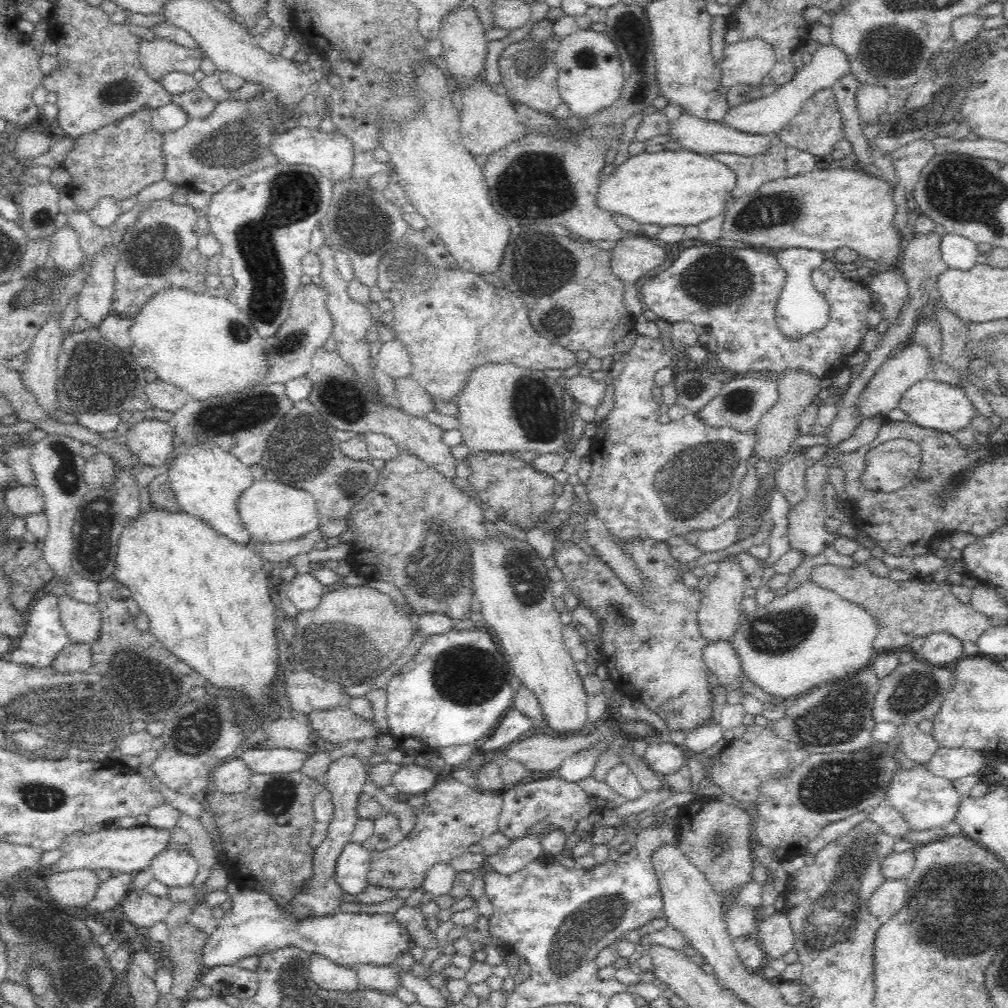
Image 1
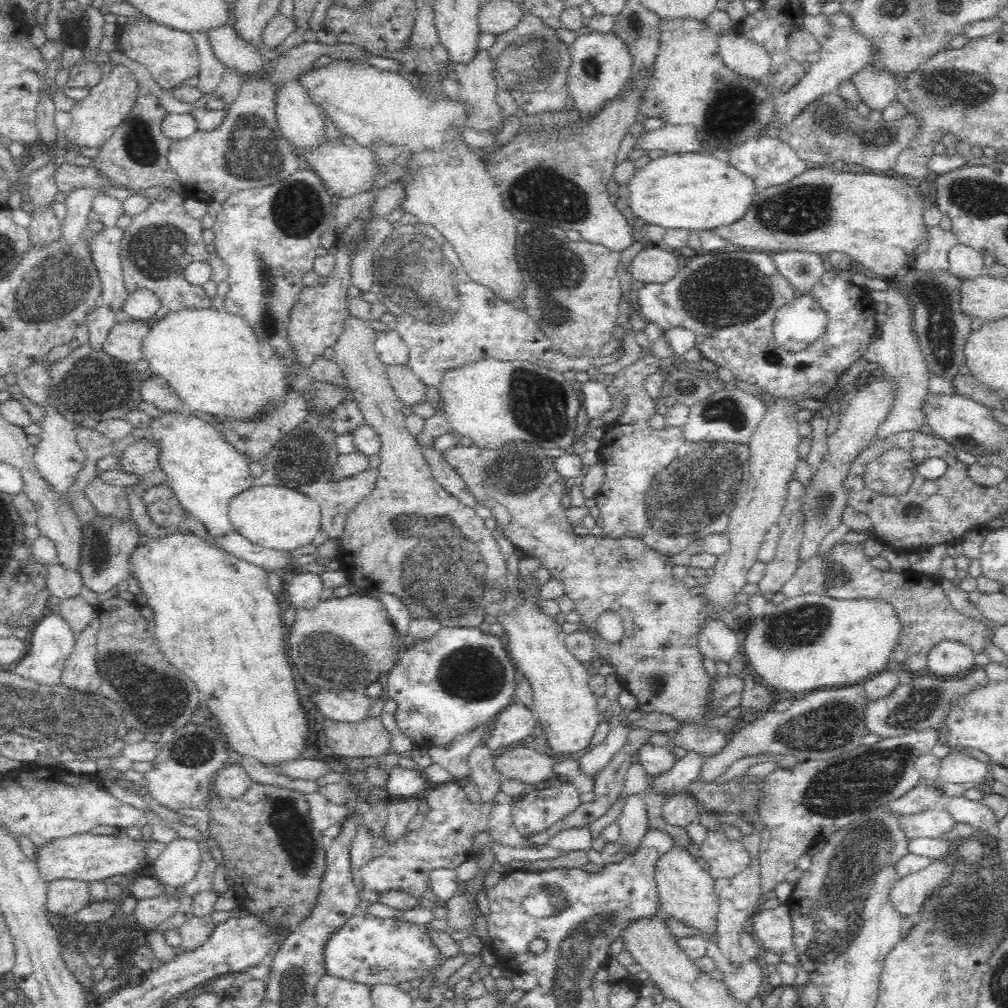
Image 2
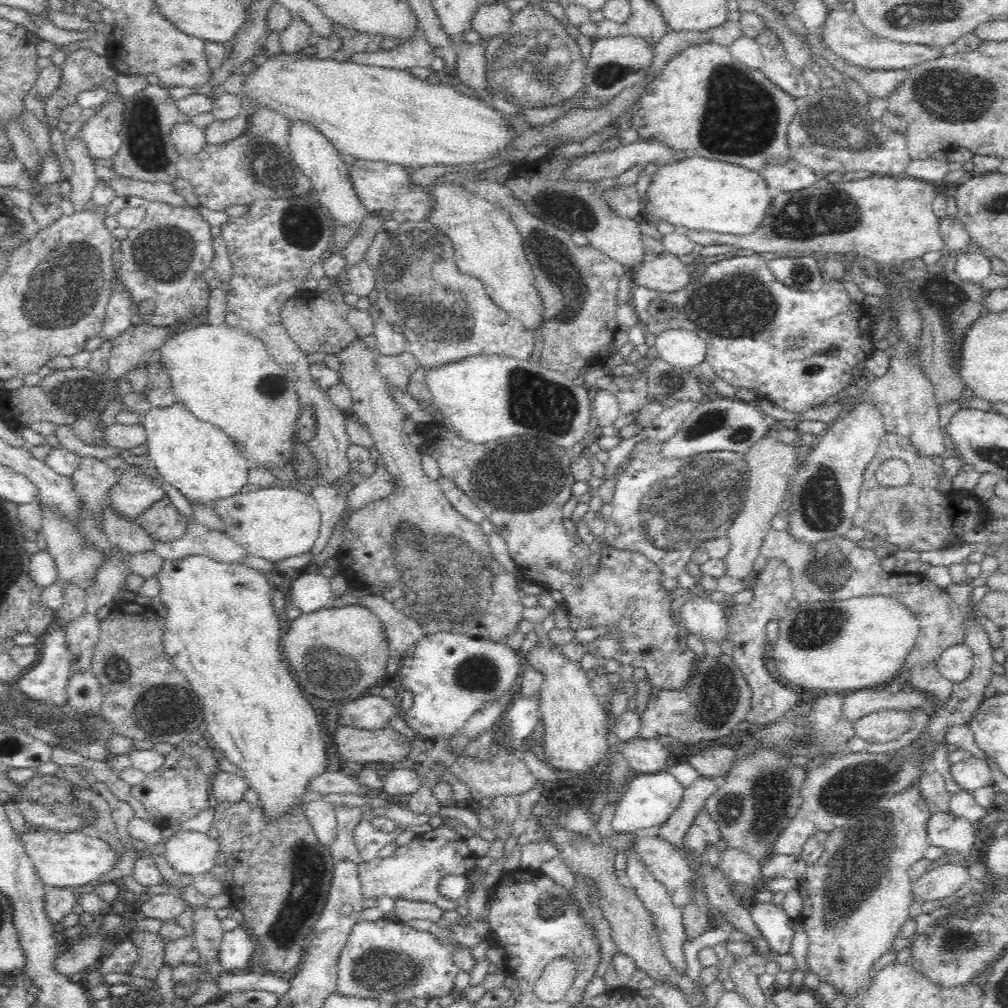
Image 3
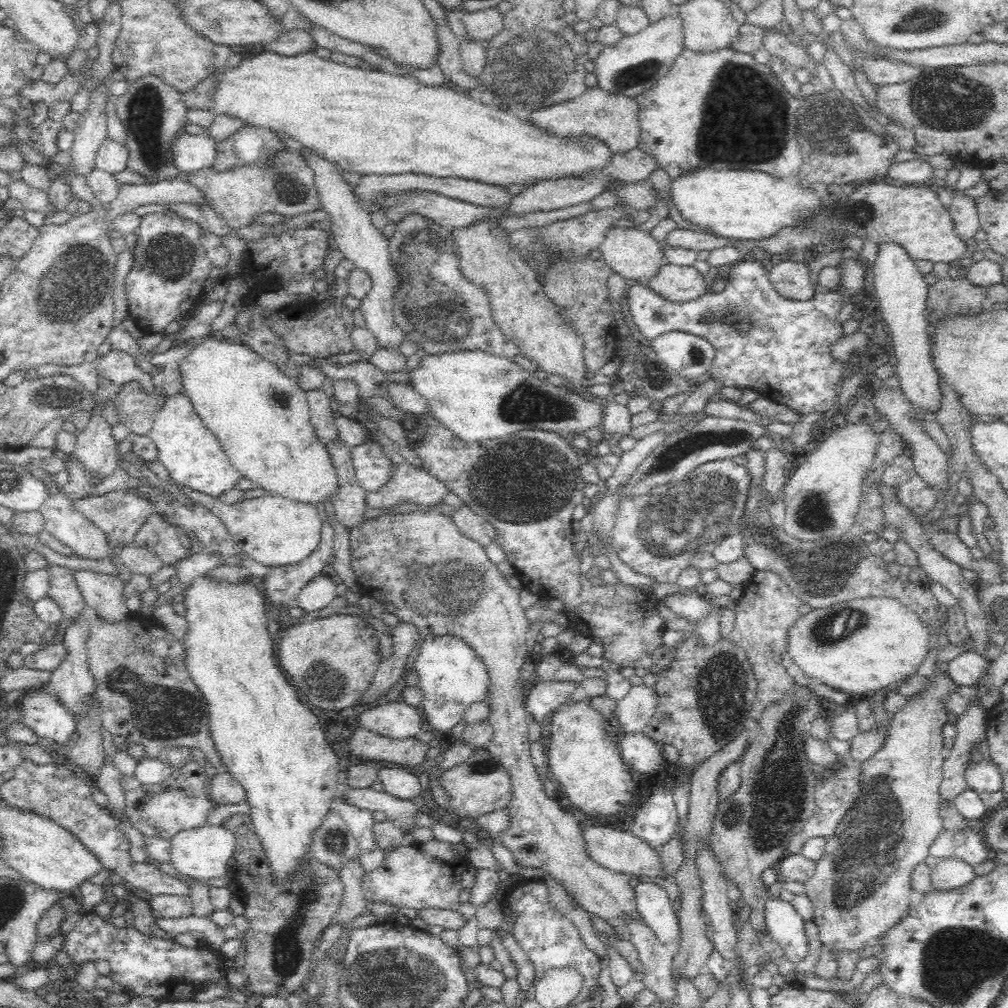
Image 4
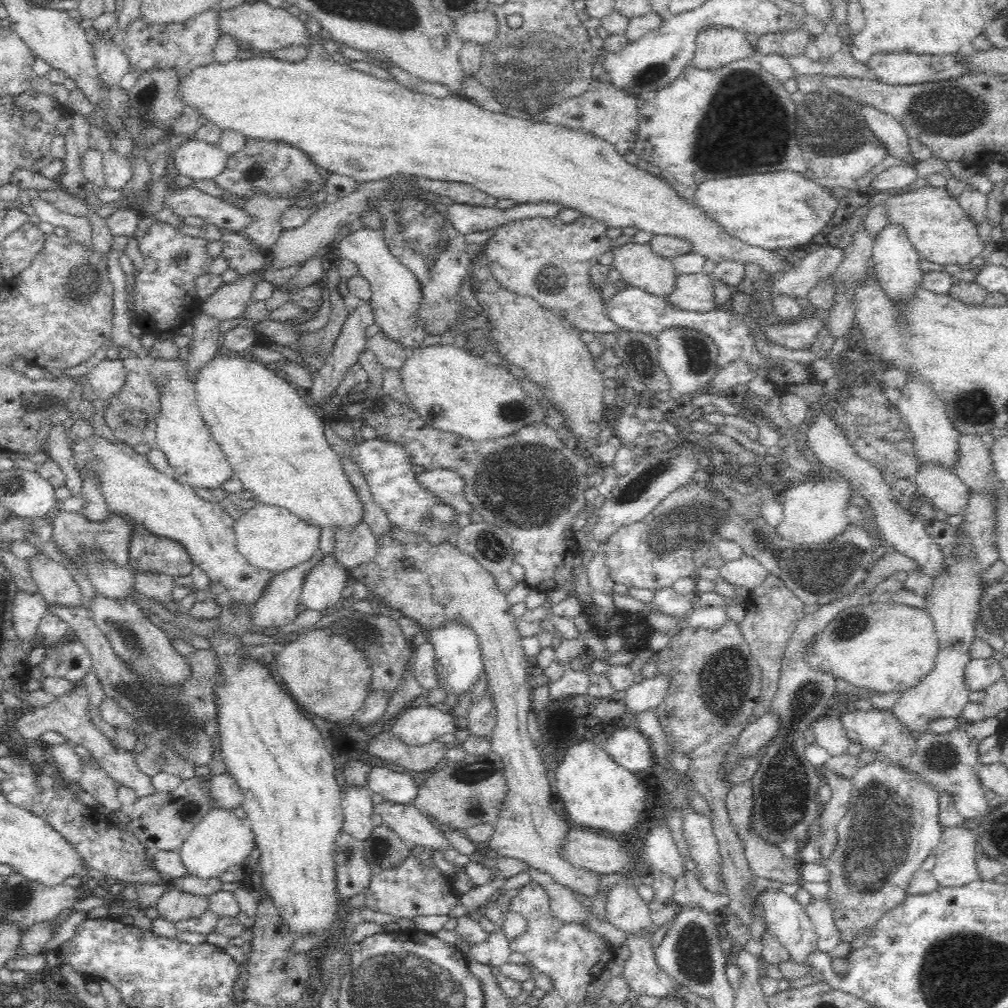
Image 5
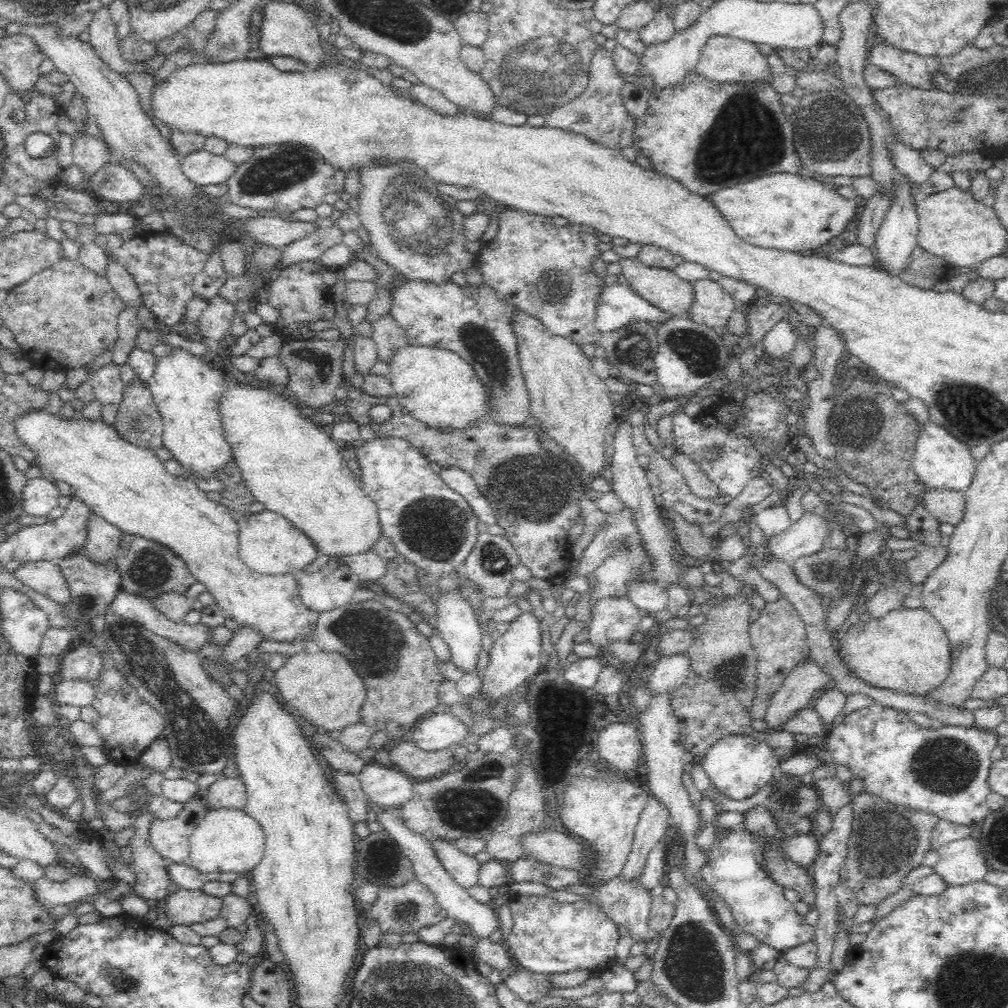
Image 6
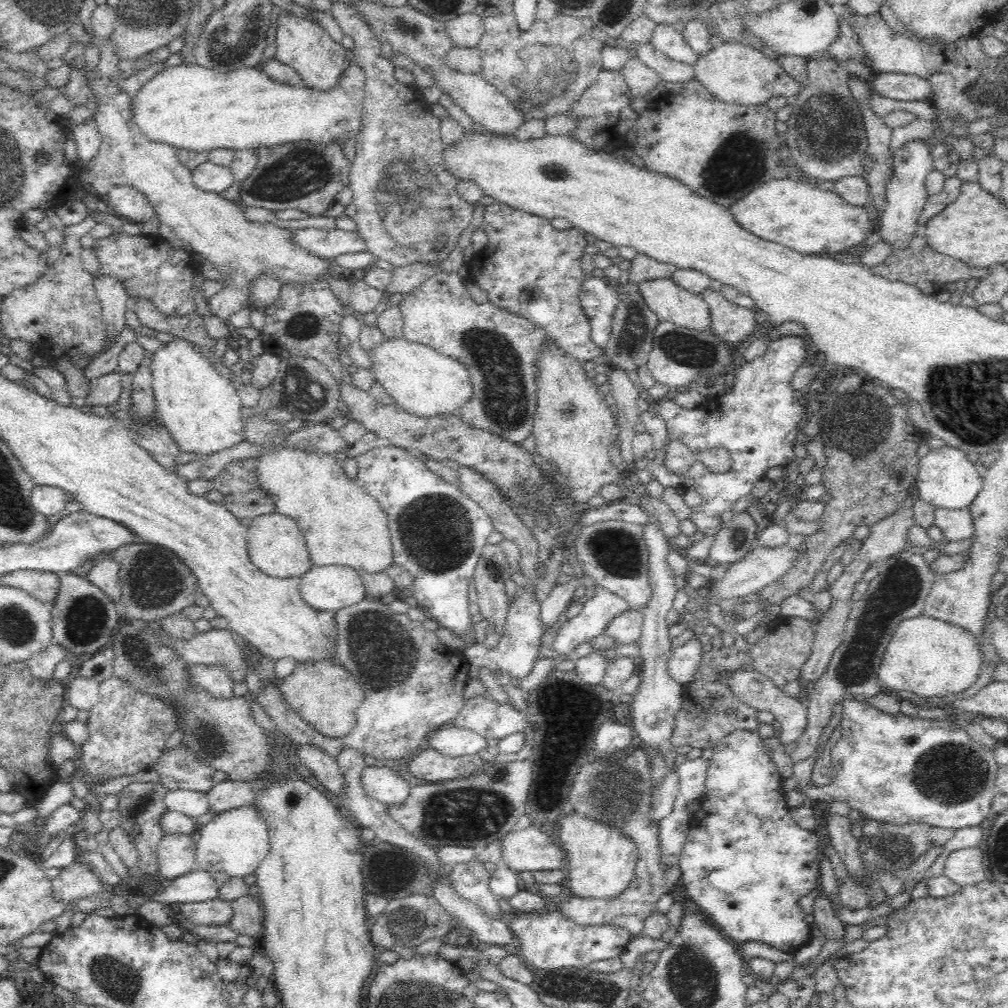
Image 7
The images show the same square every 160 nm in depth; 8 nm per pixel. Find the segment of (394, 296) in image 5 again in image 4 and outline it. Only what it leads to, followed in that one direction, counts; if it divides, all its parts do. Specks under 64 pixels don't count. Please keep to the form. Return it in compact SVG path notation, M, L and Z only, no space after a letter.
M306 147L300 150L300 156L306 166L313 172L313 185L318 195L320 206L330 222L327 227L331 233L333 245L342 249L344 258L350 260L356 268L366 270L372 280L372 288L361 300L361 312L364 315L365 327L376 337L377 345L388 350L396 350L408 338L403 330L395 323L392 314L392 297L399 282L396 268L389 254L389 240L380 229L372 224L370 212L358 199L354 186L344 180L345 169L340 168L334 161L328 160L316 149Z

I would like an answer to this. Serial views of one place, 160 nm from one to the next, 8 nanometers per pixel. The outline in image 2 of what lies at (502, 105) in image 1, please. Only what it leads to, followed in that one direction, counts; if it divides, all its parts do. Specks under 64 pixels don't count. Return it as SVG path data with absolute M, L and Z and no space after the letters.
M479 50L477 56L468 64L456 65L452 68L458 81L459 101L464 105L464 123L469 129L477 132L494 132L498 128L503 128L505 118L502 111L502 104L497 101L498 85L494 76L494 64L487 50Z

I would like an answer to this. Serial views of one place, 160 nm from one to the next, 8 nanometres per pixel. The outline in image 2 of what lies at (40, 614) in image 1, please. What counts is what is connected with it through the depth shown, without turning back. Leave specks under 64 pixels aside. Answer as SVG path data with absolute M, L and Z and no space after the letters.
M56 612L44 614L30 628L26 654L16 663L16 673L22 678L38 681L38 683L55 685L61 682L61 672L66 659L70 656L75 643L75 634Z

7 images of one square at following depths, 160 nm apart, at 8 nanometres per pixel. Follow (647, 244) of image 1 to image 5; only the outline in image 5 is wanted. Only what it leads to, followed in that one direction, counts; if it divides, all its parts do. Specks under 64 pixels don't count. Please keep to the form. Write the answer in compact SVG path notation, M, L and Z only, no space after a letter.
M701 272L678 275L673 291L665 298L672 306L688 312L706 312L716 307L711 276Z

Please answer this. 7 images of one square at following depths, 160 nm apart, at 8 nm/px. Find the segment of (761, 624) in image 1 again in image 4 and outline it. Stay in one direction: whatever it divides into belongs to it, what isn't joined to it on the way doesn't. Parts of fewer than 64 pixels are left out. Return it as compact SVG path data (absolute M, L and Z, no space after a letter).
M863 597L830 608L812 609L789 626L787 652L803 675L848 694L872 695L894 682L904 682L917 674L930 649L928 629L910 607L889 597Z

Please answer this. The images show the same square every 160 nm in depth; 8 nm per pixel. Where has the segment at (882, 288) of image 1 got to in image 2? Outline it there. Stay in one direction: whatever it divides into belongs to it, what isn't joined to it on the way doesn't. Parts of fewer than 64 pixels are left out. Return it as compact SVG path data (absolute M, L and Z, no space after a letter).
M888 285L888 290L874 290L869 293L870 298L875 302L884 302L886 304L886 320L882 324L882 328L878 330L881 333L880 338L872 339L864 352L864 360L868 362L876 362L880 366L880 373L892 376L897 381L897 398L894 400L894 406L890 408L889 415L884 422L876 429L873 440L882 440L888 438L895 432L914 429L920 431L925 420L921 411L926 393L929 391L928 377L929 368L922 354L921 348L915 339L912 325L912 305L908 301L908 297L900 291L900 288L892 288Z

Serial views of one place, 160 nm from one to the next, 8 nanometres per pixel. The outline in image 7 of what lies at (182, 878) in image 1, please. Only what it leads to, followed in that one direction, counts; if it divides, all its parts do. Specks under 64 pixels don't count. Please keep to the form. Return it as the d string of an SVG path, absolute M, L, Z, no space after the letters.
M253 805L235 808L216 814L212 821L197 829L195 868L206 872L224 872L229 878L243 878L254 874L269 848L268 827Z

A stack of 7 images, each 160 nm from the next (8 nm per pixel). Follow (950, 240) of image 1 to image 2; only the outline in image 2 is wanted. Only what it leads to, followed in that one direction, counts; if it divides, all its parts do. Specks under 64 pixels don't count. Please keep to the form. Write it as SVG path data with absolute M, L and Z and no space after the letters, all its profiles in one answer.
M956 243L948 251L948 272L960 279L969 279L986 273L985 255L975 248Z

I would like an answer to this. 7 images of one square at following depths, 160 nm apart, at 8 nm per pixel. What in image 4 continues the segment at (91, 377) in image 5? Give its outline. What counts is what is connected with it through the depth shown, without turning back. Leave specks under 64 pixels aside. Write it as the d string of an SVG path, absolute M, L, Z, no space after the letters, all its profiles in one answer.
M111 349L108 354L98 358L93 364L98 374L102 373L106 379L120 385L128 381L137 381L143 373L138 358L126 351Z

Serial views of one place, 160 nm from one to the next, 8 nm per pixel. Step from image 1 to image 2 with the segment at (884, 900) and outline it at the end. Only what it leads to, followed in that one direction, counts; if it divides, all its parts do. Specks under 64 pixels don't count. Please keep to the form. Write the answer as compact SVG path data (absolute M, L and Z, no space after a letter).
M931 861L931 863L914 874L907 874L895 882L888 891L888 902L904 918L918 912L923 900L938 888L944 888L947 876L952 872L944 861Z

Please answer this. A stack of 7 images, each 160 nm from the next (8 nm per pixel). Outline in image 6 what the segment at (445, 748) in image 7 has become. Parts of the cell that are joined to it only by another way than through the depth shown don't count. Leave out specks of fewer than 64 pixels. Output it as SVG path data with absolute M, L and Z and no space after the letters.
M443 708L416 719L407 738L421 750L438 752L450 746L465 744L469 733L468 726L450 714L448 708Z

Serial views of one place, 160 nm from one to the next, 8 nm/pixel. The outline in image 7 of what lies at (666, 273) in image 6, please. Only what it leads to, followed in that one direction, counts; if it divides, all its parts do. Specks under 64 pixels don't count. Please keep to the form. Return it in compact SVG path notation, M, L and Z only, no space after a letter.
M670 277L637 282L637 289L659 321L698 331L709 330L709 312L701 294L690 292Z

